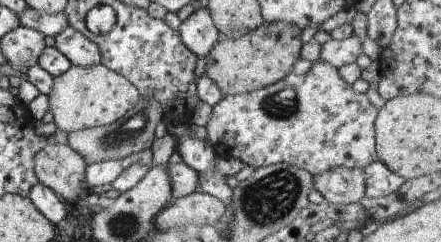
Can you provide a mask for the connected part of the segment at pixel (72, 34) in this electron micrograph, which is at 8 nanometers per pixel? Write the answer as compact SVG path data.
M67 26L55 36L54 47L69 59L72 66L87 68L102 64L99 47L73 27Z

